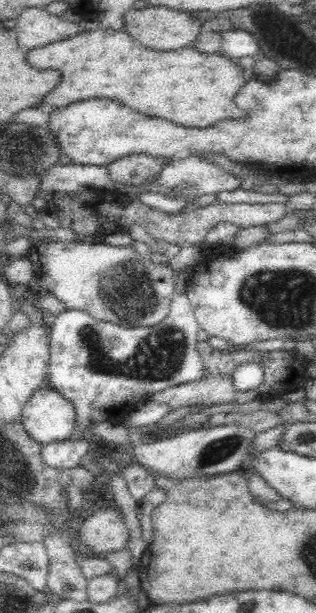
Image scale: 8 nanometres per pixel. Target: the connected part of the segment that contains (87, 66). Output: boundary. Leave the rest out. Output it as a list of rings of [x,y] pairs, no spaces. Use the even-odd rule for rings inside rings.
[[[101,27],[26,52],[27,62],[33,68],[51,68],[61,73],[59,84],[43,98],[41,109],[48,112],[84,100],[111,99],[135,112],[165,118],[187,128],[207,128],[225,118],[241,118],[246,114],[235,105],[233,96],[251,74],[219,52],[205,54],[193,46],[155,52],[137,46],[125,30],[101,30]]]

